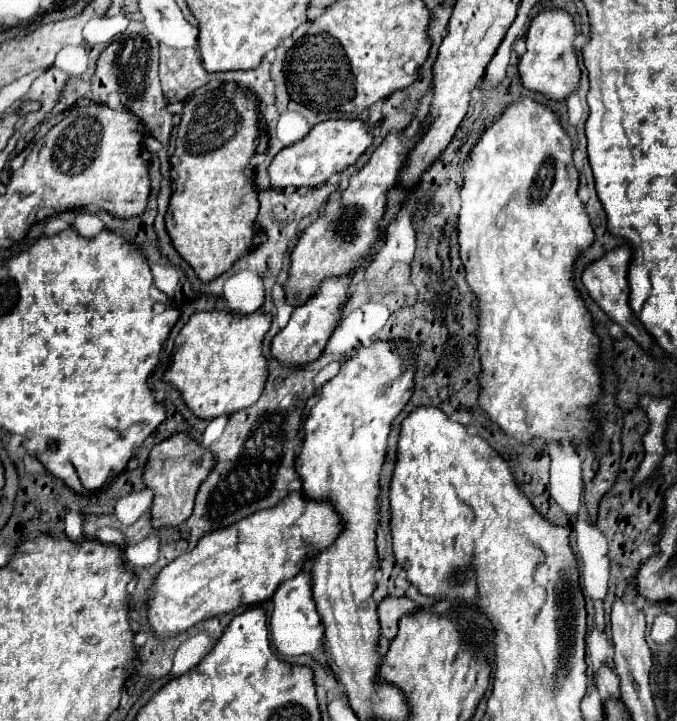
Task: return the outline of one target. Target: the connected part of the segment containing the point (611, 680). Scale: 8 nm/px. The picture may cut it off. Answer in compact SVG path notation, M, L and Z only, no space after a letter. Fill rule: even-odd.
M601 664L601 668L595 672L593 680L601 694L601 700L605 700L609 696L619 696L619 678L607 664Z

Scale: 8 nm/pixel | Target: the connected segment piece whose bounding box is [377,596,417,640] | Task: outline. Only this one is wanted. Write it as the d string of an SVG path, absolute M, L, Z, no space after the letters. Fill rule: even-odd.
M387 596L385 600L381 600L377 614L379 614L379 622L381 622L381 634L387 640L393 640L393 636L397 634L397 622L403 614L415 612L417 606L407 600L407 598L395 598L395 596Z

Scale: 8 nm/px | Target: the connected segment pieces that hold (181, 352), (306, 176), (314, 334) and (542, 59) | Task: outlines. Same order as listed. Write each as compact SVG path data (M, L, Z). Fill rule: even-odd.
M195 312L181 328L175 342L181 342L173 354L171 366L161 380L173 386L193 416L213 420L231 416L257 402L267 374L267 360L261 352L261 340L271 326L271 314L229 314L229 312Z
M341 118L341 120L321 122L321 124L313 126L311 132L303 140L283 148L273 158L271 166L267 168L267 174L271 178L271 188L275 188L275 190L285 190L289 186L313 188L313 186L329 180L331 174L337 174L337 172L345 170L347 166L355 164L355 160L371 146L371 142L373 142L373 136L367 130L365 122L361 122L361 120Z
M349 278L325 280L305 304L293 310L287 326L273 338L271 356L285 366L303 366L303 364L315 362L321 356L329 336L335 330L335 322L339 320L339 310L345 304L345 298L349 296L347 288L349 288Z
M545 8L529 24L527 30L527 50L519 60L519 74L525 88L541 92L551 100L567 100L567 96L579 86L579 64L573 40L577 36L573 14L565 8Z

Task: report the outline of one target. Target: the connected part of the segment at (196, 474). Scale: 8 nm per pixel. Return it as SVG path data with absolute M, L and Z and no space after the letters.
M183 432L153 446L149 460L143 468L143 484L147 490L153 492L153 504L151 504L153 528L179 526L183 520L191 516L197 488L207 478L211 468L213 468L211 452L201 448L193 438L189 438Z

